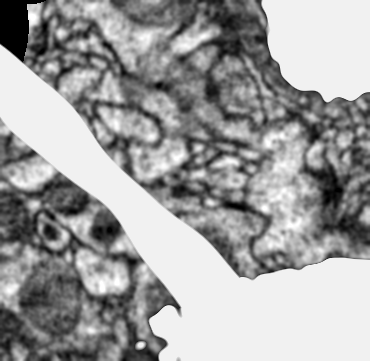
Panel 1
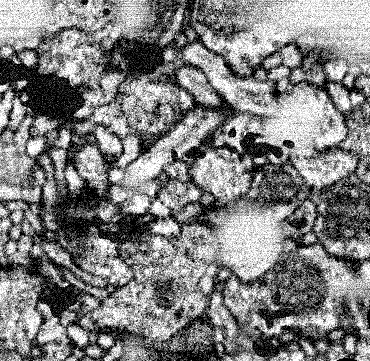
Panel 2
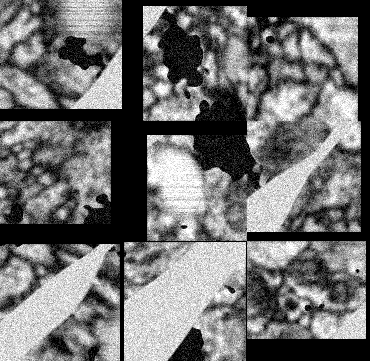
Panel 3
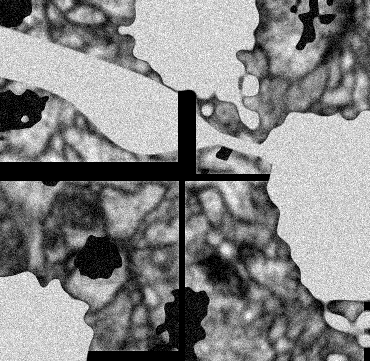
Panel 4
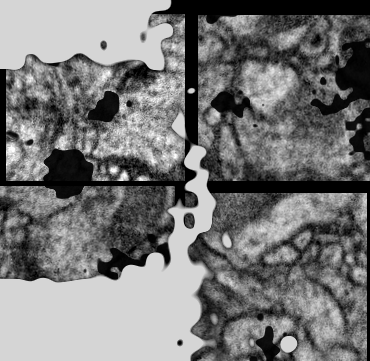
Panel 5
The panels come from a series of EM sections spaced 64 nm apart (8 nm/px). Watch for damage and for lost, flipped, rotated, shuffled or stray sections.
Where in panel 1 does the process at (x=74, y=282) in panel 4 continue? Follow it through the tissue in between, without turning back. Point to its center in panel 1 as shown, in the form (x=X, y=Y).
(x=98, y=275)

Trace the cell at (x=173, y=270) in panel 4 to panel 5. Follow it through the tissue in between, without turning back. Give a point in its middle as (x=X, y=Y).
(x=207, y=48)

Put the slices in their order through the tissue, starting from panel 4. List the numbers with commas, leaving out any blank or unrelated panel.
4, 5, 2, 3, 1

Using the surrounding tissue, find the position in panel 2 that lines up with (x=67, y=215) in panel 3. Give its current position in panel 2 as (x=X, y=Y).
(x=36, y=352)

